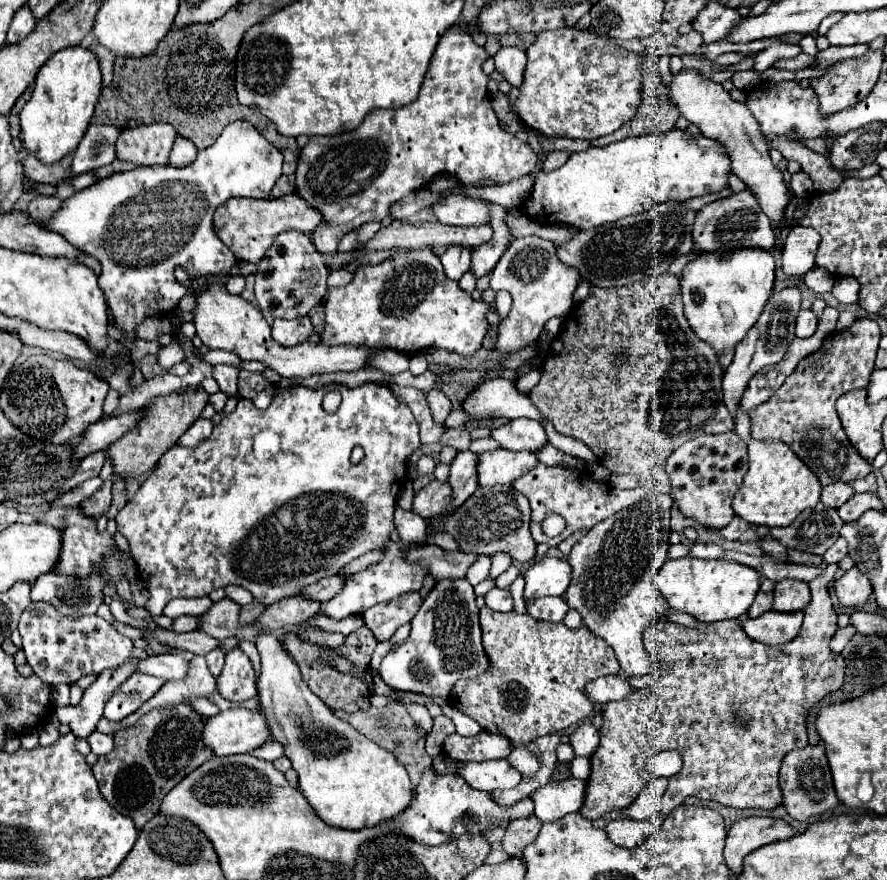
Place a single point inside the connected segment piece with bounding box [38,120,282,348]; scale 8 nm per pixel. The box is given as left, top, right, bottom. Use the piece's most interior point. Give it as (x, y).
(141, 224)

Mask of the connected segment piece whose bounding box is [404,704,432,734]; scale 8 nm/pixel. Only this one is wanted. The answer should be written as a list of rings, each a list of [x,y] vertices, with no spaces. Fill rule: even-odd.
[[[404,704],[404,706],[408,708],[408,712],[414,718],[414,722],[420,728],[424,728],[427,734],[429,734],[430,730],[432,730],[432,716],[428,714],[428,710],[424,706],[420,706],[420,704]]]

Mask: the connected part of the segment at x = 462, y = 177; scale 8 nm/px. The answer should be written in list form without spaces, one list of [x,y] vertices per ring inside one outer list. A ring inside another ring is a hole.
[[[458,26],[446,30],[434,50],[426,78],[420,88],[420,96],[398,110],[370,112],[358,132],[344,132],[342,136],[310,136],[308,144],[300,150],[296,168],[296,194],[310,204],[310,208],[322,214],[322,226],[312,234],[314,248],[320,254],[334,254],[344,234],[356,230],[364,222],[382,222],[394,202],[406,194],[420,190],[434,176],[450,174],[462,184],[476,184],[482,178],[492,178],[498,184],[506,184],[518,176],[536,170],[538,158],[534,150],[504,132],[490,106],[490,94],[486,90],[488,76],[482,72],[486,60],[484,48],[472,42]]]

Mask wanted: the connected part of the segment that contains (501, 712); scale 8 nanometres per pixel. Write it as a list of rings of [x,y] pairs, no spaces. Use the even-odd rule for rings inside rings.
[[[482,608],[480,628],[490,668],[482,676],[458,680],[458,684],[454,684],[448,696],[448,704],[460,710],[462,714],[474,718],[486,732],[506,736],[508,740],[518,744],[528,744],[550,732],[562,732],[568,726],[574,726],[580,720],[588,718],[592,712],[592,702],[584,694],[584,684],[606,674],[618,674],[620,670],[612,648],[602,638],[592,634],[586,626],[570,630],[562,622],[552,624],[534,620],[530,614],[500,614],[490,608]]]

